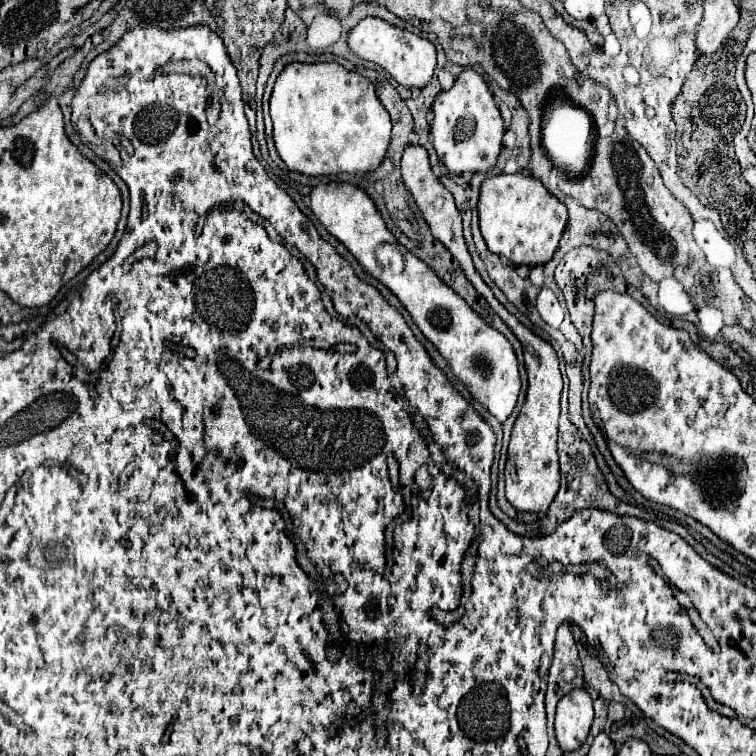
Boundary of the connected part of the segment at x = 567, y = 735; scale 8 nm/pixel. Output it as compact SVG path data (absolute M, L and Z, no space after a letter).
M584 688L572 690L570 694L560 698L556 706L554 732L564 752L578 750L586 742L592 718L594 718L592 698Z

